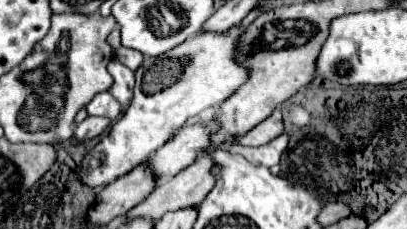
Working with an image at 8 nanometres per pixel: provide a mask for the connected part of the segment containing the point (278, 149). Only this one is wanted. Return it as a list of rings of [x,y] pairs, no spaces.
[[[281,133],[279,137],[275,137],[273,141],[259,145],[259,147],[245,147],[245,145],[229,145],[229,153],[237,153],[243,155],[249,163],[253,165],[265,165],[265,167],[273,167],[279,165],[279,159],[287,147],[289,137],[285,133]]]

